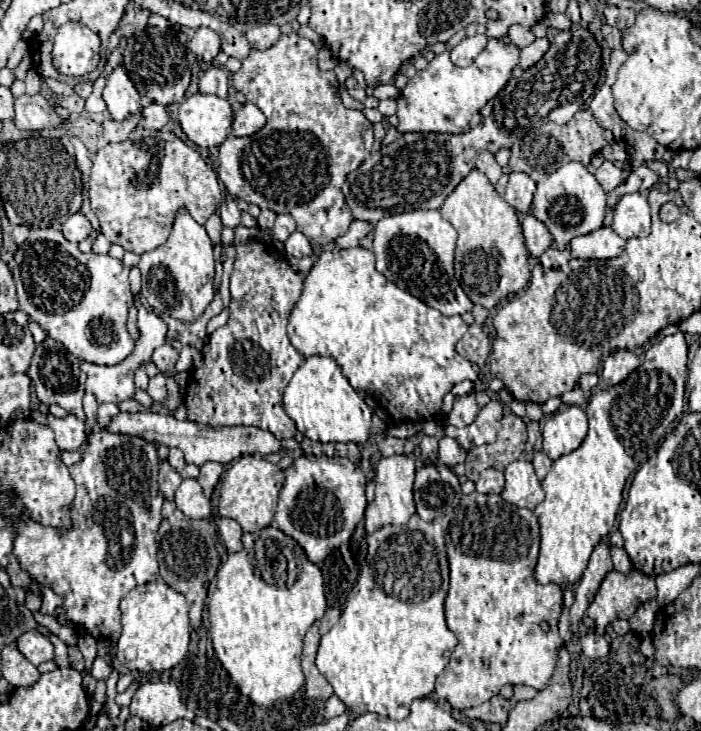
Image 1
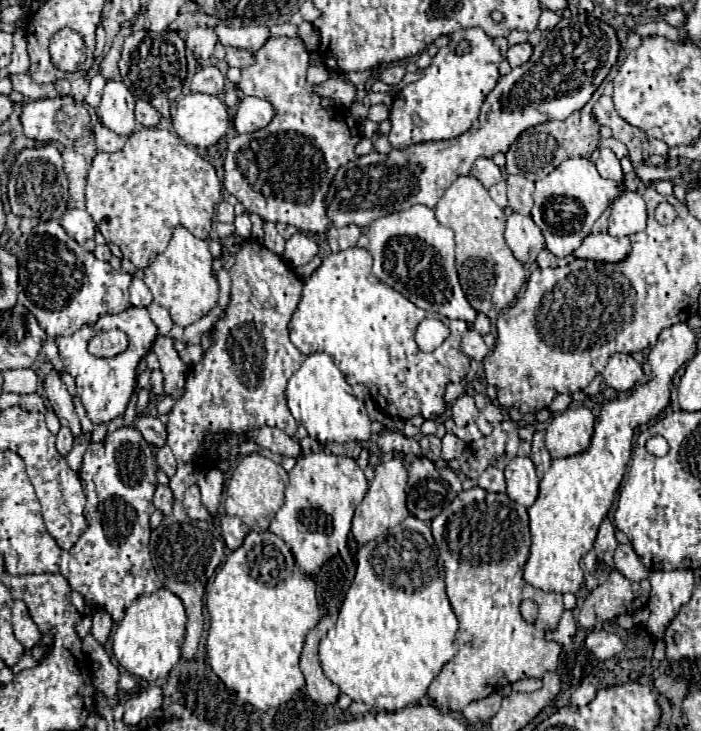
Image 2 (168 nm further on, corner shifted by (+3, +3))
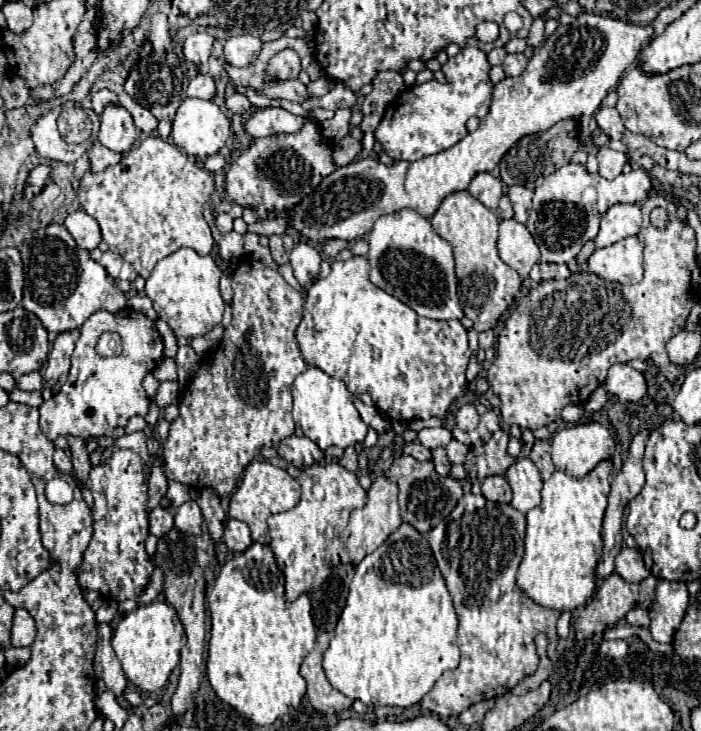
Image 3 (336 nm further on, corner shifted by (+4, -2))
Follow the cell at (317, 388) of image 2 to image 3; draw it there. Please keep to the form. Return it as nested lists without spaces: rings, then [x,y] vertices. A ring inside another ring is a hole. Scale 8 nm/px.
[[[308,367],[304,373],[300,373],[292,385],[292,417],[302,427],[304,435],[314,441],[320,449],[328,449],[332,445],[336,447],[350,447],[356,443],[362,443],[368,431],[368,425],[360,419],[360,413],[356,411],[352,403],[352,393],[346,389],[346,385],[340,379],[330,377],[318,367]]]

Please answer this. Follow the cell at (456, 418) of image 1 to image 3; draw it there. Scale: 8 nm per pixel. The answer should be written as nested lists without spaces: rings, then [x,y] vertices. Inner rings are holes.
[[[466,403],[458,409],[456,413],[456,427],[460,427],[462,431],[472,431],[478,425],[478,413],[474,409],[472,403]]]

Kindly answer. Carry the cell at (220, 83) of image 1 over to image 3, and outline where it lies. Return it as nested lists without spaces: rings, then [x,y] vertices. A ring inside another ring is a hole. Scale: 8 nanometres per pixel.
[[[196,75],[188,89],[186,89],[188,97],[198,97],[198,99],[212,99],[216,95],[216,83],[210,75]]]

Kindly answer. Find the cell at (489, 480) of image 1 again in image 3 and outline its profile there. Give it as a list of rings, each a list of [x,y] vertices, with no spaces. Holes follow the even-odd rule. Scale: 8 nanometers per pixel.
[[[492,475],[492,477],[486,477],[486,481],[482,483],[482,495],[496,503],[510,503],[512,489],[502,475]]]

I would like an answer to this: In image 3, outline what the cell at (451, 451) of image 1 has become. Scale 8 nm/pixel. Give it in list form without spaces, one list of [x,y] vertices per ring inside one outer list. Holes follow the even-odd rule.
[[[452,439],[452,441],[448,443],[446,451],[448,451],[450,463],[464,463],[464,457],[466,457],[466,453],[468,453],[468,447],[462,445],[462,443],[458,443],[456,439]]]

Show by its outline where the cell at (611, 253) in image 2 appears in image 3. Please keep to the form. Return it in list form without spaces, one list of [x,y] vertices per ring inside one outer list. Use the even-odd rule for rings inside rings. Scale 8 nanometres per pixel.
[[[638,237],[622,239],[614,245],[596,249],[588,259],[588,271],[608,281],[632,285],[642,277],[642,245]]]

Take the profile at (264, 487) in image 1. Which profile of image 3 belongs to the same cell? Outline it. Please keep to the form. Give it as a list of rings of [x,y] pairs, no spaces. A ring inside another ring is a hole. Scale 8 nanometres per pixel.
[[[254,459],[244,475],[242,475],[242,481],[240,485],[236,487],[236,491],[230,495],[230,507],[228,507],[228,515],[232,519],[238,519],[238,521],[244,521],[250,531],[252,531],[252,541],[258,541],[258,543],[270,543],[270,537],[268,537],[268,523],[266,519],[274,513],[282,513],[282,511],[288,511],[296,505],[296,501],[300,499],[300,485],[294,477],[290,477],[284,469],[280,467],[274,467],[270,465],[268,461],[262,461],[262,459]]]

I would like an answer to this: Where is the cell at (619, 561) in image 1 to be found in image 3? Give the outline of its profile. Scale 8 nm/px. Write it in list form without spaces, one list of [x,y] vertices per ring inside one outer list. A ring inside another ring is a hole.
[[[622,547],[616,557],[616,573],[628,583],[640,583],[650,575],[650,571],[644,567],[640,551],[628,547]]]

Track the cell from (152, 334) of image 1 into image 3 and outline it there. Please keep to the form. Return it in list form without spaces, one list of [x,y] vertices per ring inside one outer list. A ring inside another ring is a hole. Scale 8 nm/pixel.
[[[130,307],[108,313],[94,313],[82,327],[72,353],[72,367],[68,381],[62,385],[60,393],[44,401],[39,407],[39,425],[42,433],[54,441],[58,435],[76,435],[84,441],[88,437],[112,435],[116,427],[124,427],[130,417],[148,413],[148,395],[142,389],[142,379],[162,361],[162,337],[156,331],[152,319]],[[104,331],[116,331],[124,341],[124,351],[118,357],[104,359],[94,347]]]

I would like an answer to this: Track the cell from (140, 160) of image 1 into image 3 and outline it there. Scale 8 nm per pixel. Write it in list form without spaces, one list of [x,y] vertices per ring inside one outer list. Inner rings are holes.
[[[148,137],[138,145],[134,145],[130,151],[126,151],[120,163],[106,167],[104,171],[98,173],[92,171],[84,173],[78,187],[78,199],[82,209],[98,221],[102,229],[102,239],[108,243],[110,251],[120,255],[136,269],[138,275],[148,279],[154,265],[180,247],[192,247],[200,255],[208,255],[212,251],[214,239],[210,233],[210,225],[202,215],[202,207],[204,203],[210,201],[212,191],[214,191],[214,179],[206,169],[198,167],[176,145],[160,137]]]

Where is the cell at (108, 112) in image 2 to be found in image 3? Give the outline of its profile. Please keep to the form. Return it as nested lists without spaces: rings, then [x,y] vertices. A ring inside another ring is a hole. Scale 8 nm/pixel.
[[[108,105],[100,115],[100,143],[116,153],[126,153],[136,143],[136,137],[138,131],[134,127],[132,115],[122,105]]]

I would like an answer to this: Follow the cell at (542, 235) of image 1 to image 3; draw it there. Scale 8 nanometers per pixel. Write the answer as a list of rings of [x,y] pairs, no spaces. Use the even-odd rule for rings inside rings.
[[[504,219],[500,223],[498,253],[506,265],[518,271],[522,279],[528,277],[530,269],[540,259],[540,249],[534,243],[530,231],[516,219]]]

